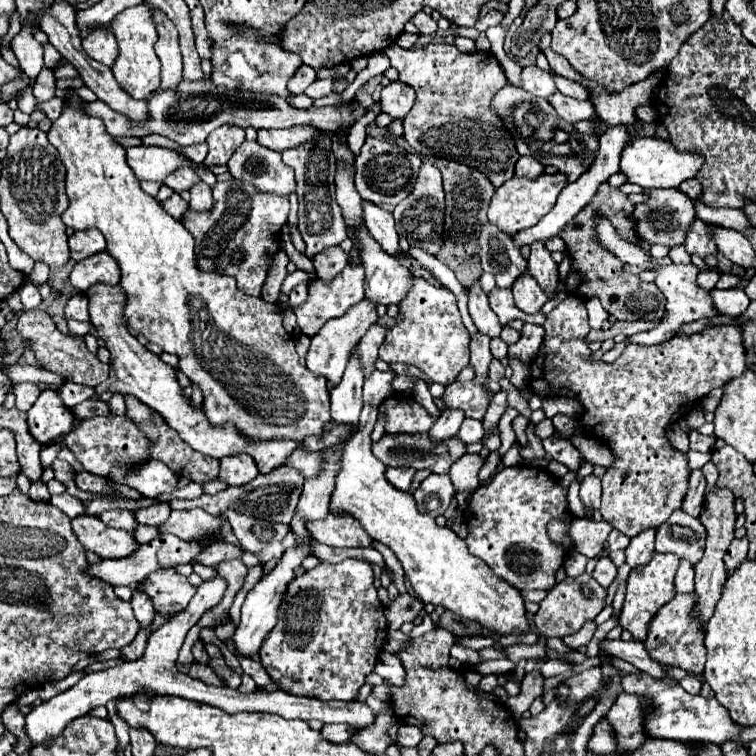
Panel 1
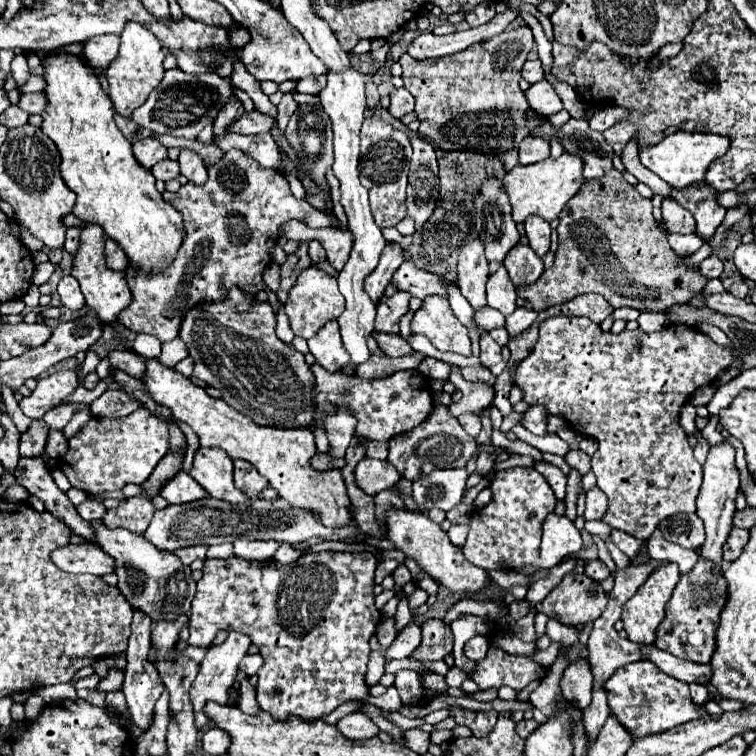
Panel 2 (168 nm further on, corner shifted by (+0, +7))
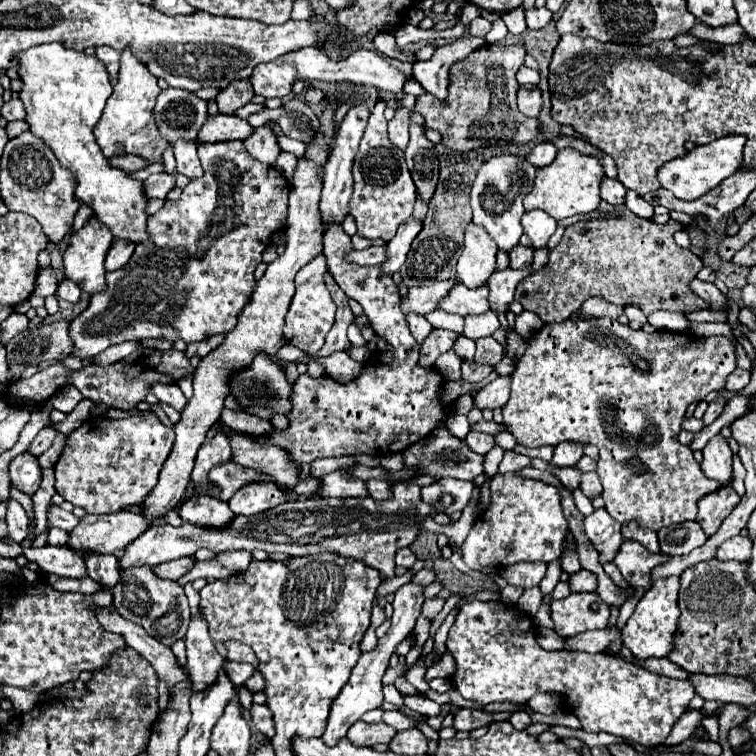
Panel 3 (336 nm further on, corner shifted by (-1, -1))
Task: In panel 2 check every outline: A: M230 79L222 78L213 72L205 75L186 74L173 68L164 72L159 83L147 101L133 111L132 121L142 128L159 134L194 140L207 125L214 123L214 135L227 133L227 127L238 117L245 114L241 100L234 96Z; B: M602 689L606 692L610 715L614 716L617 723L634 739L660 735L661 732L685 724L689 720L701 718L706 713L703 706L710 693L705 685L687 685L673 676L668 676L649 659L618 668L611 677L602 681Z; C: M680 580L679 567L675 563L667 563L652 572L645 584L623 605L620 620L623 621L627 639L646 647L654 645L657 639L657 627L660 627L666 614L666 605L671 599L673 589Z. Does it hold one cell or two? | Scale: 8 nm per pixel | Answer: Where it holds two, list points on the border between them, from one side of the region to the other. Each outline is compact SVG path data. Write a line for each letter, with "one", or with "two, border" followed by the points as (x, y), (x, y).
A: two, border (233, 95), (220, 108), (214, 118), (214, 122)
B: two, border (689, 685), (691, 701), (696, 706), (702, 706)
C: one

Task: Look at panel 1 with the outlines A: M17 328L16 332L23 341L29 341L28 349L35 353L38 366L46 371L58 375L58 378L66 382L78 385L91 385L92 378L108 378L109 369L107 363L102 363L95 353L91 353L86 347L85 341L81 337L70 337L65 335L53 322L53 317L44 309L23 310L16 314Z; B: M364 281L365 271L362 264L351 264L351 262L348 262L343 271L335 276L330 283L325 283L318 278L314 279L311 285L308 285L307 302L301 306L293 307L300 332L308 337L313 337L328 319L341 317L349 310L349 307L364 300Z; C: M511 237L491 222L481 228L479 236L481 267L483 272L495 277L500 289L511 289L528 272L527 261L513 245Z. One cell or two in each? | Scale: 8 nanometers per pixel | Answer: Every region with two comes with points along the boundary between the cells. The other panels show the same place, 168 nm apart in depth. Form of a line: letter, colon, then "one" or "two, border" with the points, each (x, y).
A: one
B: one
C: one

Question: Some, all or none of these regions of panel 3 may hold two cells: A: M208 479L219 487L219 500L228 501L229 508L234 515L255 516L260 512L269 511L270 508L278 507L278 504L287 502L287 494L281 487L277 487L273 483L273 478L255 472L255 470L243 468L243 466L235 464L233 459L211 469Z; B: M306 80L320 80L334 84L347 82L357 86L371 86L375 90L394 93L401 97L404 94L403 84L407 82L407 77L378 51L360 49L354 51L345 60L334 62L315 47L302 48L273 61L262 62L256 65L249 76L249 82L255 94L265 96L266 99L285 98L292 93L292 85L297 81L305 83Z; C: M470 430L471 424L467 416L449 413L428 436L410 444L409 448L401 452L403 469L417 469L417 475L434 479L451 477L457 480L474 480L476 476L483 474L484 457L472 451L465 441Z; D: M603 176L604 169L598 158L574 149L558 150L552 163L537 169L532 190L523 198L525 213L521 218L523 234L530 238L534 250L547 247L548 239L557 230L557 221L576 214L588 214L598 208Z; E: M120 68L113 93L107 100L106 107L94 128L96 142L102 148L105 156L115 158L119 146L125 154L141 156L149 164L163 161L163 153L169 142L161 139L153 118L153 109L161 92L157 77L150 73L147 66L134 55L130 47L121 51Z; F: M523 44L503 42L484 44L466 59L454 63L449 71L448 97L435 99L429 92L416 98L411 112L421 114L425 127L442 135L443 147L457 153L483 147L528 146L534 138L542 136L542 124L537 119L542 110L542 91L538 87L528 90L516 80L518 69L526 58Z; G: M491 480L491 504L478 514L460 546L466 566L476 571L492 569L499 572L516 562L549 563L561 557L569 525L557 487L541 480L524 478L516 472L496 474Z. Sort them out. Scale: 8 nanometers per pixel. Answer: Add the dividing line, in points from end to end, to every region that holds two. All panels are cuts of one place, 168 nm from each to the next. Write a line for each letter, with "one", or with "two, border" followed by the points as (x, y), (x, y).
A: two, border (272, 481), (255, 480), (244, 483), (229, 498), (229, 501)
B: one
C: two, border (445, 418), (445, 427), (453, 435), (464, 440)
D: two, border (525, 212), (540, 208), (556, 221)
E: one
F: two, border (521, 87), (517, 91), (516, 96), (517, 108), (523, 114), (536, 119)
G: one

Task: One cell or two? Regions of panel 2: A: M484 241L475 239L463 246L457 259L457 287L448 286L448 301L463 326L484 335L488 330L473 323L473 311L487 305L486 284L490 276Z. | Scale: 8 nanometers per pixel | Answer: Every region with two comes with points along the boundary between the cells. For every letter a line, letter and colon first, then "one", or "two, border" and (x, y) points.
A: two, border (458, 286), (460, 293), (474, 310)

